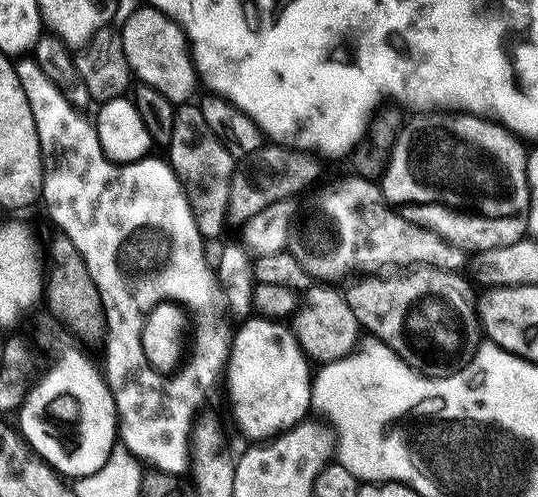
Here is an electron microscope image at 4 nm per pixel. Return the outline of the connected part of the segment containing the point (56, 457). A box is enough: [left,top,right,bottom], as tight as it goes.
[20,380,118,478]

